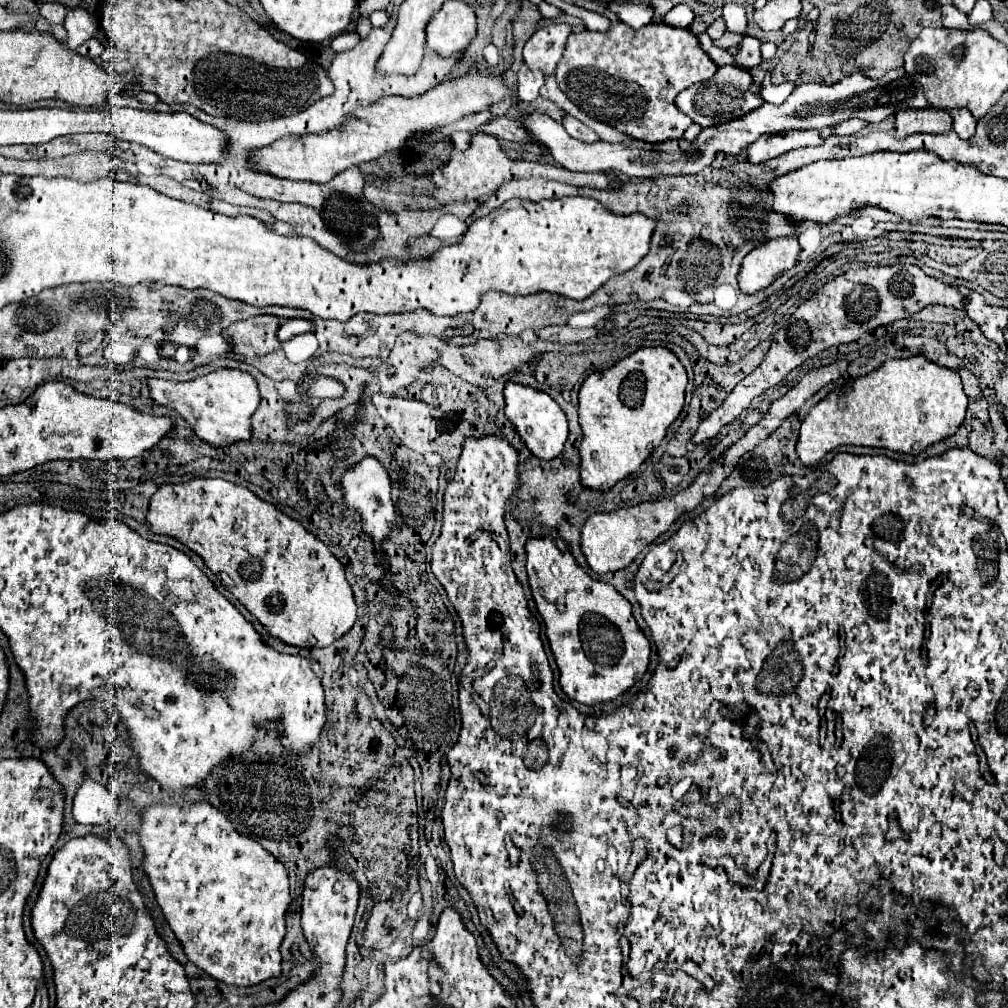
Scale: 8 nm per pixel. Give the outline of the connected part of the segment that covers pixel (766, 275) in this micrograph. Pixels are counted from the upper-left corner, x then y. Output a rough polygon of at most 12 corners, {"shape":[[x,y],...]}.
{"shape":[[796,236],[756,246],[738,284],[744,294],[768,288],[800,254]]}

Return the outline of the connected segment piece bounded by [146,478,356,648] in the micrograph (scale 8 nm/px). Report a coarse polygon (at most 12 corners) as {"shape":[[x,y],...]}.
{"shape":[[164,484],[146,522],[266,630],[326,648],[356,622],[344,566],[246,486]]}

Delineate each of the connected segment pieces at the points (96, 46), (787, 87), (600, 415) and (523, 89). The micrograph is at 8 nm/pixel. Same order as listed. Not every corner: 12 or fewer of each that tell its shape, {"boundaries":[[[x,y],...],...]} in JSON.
{"boundaries":[[[90,38],[76,50],[80,56],[98,58],[104,52],[100,40]],[[768,72],[761,84],[766,102],[779,105],[791,94],[795,84],[773,85]],[[640,348],[578,396],[584,486],[632,476],[680,416],[686,368]],[[522,64],[518,70],[518,98],[534,102],[544,76],[528,70]]]}

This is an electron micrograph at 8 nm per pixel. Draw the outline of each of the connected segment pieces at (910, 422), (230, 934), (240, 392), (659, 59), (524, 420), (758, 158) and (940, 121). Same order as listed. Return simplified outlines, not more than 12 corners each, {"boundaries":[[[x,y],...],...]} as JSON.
{"boundaries":[[[888,360],[802,420],[804,466],[852,444],[918,454],[952,436],[958,372]],[[206,802],[142,812],[144,870],[190,962],[280,976],[282,862]],[[220,368],[148,378],[156,406],[212,446],[250,438],[256,380]],[[688,28],[580,32],[556,80],[642,142],[684,136],[676,96],[718,66]],[[506,384],[506,416],[540,460],[568,440],[568,418],[546,392]],[[818,130],[760,136],[748,162],[760,164],[794,148],[822,146]],[[900,110],[896,138],[946,134],[952,116],[946,110]]]}

